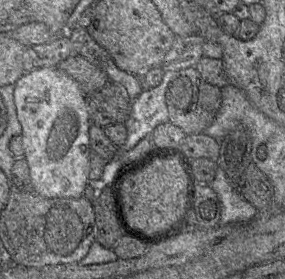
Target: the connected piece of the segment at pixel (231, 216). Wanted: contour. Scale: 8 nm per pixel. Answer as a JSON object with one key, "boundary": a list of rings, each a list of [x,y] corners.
{"boundary":[[[217,167],[210,186],[221,204],[218,226],[240,225],[253,220],[258,215],[258,210],[240,195],[239,190],[231,184],[221,168]]]}

